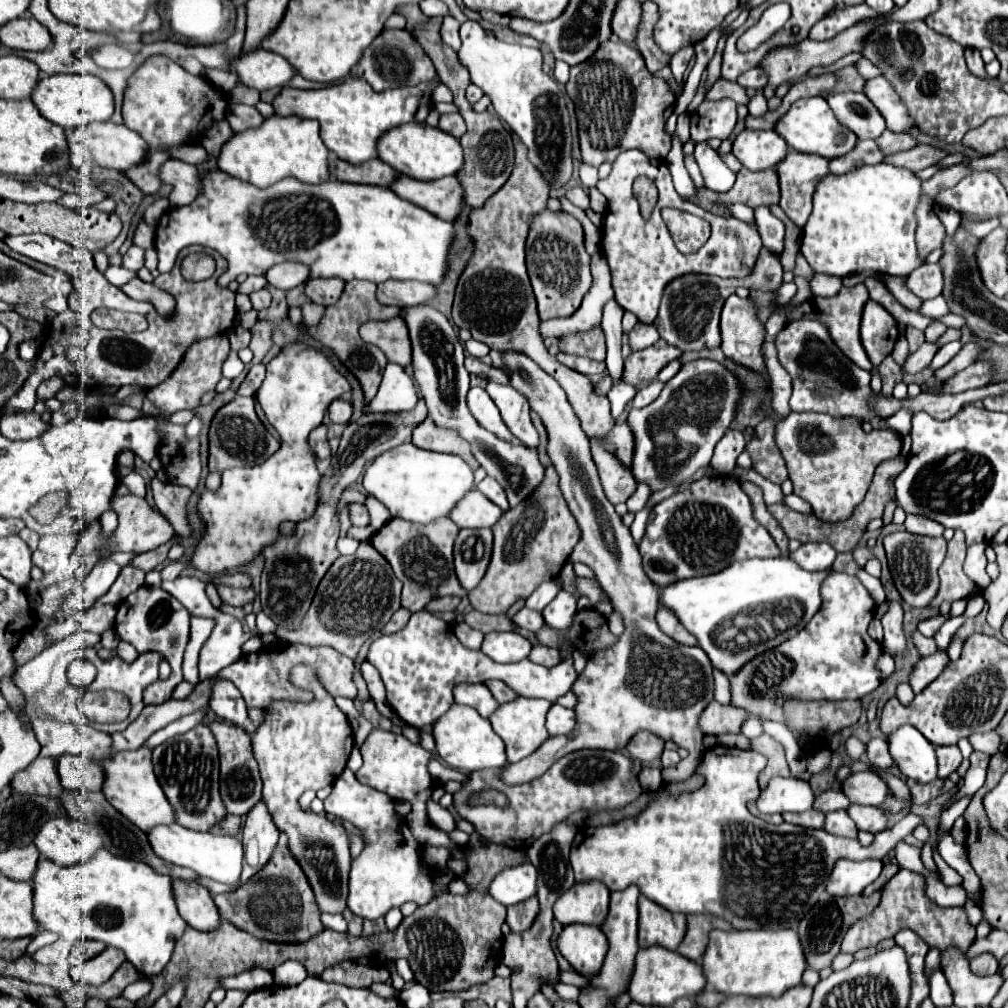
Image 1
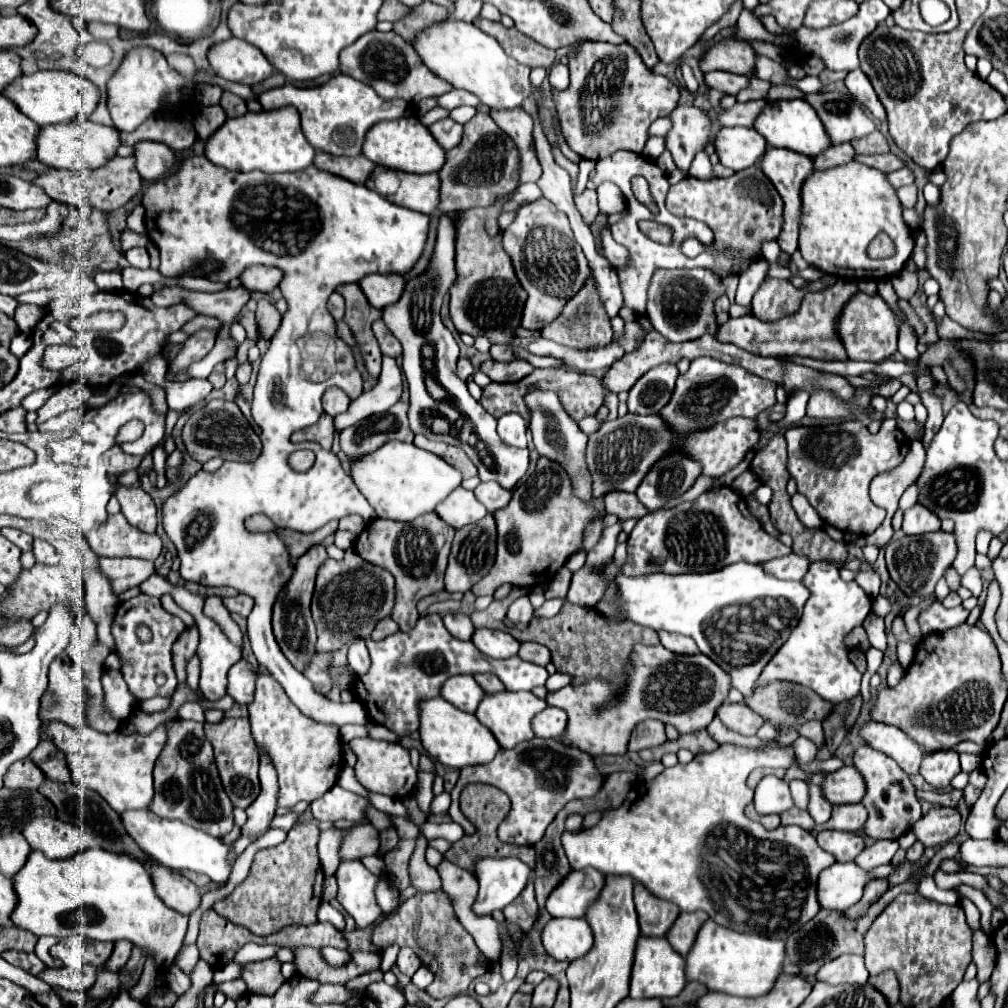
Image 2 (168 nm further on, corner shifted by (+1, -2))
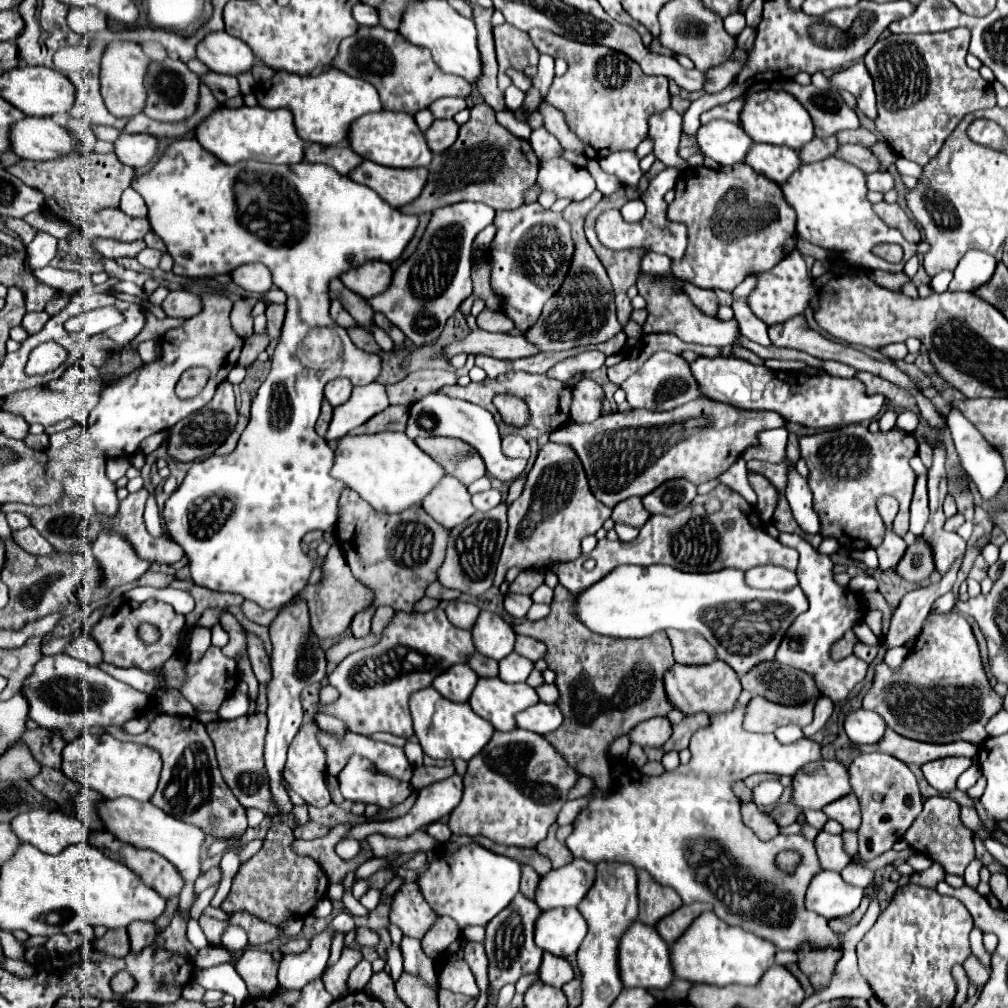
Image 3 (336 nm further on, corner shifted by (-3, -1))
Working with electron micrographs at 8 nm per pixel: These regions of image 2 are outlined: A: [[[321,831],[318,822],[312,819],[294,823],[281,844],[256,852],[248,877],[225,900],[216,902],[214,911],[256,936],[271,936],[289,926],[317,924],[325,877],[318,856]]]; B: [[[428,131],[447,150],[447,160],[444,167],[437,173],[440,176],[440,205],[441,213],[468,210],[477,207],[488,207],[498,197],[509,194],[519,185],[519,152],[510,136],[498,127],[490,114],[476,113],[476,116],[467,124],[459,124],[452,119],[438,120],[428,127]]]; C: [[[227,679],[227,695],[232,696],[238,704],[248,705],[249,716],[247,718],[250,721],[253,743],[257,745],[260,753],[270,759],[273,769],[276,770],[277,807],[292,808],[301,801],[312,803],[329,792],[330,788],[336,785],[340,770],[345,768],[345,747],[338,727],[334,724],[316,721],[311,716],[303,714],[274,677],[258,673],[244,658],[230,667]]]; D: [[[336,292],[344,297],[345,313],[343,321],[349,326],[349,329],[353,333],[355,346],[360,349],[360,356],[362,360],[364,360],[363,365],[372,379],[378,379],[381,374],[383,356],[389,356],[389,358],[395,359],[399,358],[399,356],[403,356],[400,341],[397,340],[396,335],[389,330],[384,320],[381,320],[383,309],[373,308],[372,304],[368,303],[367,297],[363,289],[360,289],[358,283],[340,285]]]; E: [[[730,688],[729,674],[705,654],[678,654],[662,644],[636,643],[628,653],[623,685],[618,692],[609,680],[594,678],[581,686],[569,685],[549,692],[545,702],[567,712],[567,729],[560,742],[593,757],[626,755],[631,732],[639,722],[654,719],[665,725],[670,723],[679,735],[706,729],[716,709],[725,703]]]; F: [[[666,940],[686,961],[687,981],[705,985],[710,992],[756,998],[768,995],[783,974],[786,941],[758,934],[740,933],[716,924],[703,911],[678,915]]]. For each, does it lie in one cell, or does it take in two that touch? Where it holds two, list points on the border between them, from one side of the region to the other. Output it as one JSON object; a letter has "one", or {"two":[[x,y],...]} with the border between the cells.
{"A":"one","B":{"two":[[463,125],[460,141],[447,150]]},"C":{"two":[[258,673],[253,699],[249,705]]},"D":{"two":[[380,319],[378,318],[370,328],[383,355]]},"E":"one","F":{"two":[[709,919],[699,929],[694,945],[685,959]]}}

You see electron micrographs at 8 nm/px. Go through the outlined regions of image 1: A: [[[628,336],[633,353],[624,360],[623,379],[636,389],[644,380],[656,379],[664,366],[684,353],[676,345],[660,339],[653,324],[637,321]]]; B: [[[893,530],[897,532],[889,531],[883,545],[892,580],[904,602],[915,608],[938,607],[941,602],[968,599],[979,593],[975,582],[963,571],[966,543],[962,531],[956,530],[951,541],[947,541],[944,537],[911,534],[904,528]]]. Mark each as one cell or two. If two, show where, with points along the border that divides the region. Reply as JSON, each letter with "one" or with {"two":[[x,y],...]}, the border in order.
{"A":{"two":[[660,339],[657,339],[647,347],[633,352]]},"B":{"two":[[948,541],[945,557],[937,570],[939,587],[930,602],[931,604]]}}

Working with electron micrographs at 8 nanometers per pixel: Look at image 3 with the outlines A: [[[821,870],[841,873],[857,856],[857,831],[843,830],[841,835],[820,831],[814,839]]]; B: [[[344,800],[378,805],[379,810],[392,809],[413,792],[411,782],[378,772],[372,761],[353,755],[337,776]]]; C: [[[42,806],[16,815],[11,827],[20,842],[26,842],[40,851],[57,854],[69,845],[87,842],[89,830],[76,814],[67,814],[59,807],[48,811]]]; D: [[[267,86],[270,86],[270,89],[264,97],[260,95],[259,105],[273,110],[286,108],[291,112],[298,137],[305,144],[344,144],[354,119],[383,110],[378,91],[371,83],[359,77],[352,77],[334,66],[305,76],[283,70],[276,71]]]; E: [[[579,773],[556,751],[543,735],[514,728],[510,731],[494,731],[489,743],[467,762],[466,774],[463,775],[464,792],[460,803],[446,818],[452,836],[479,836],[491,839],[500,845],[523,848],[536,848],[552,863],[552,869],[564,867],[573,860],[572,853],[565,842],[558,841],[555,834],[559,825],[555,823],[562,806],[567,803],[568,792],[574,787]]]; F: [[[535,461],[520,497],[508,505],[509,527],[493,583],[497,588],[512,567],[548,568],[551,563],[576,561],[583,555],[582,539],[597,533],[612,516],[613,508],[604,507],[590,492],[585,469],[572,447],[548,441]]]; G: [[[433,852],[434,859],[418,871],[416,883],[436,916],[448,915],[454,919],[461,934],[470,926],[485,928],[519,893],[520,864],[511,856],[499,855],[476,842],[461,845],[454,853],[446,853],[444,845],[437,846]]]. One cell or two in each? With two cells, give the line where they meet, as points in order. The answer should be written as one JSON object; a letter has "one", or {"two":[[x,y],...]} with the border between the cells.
{"A":{"two":[[841,835],[842,847],[852,860]]},"B":"one","C":"one","D":"one","E":{"two":[[554,821],[547,828],[545,836],[535,847]]},"F":"one","G":"one"}

